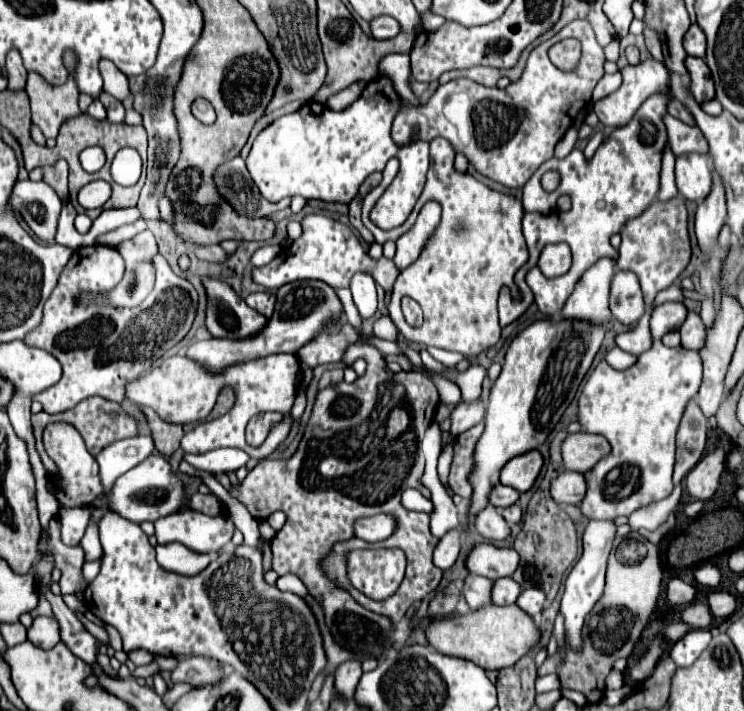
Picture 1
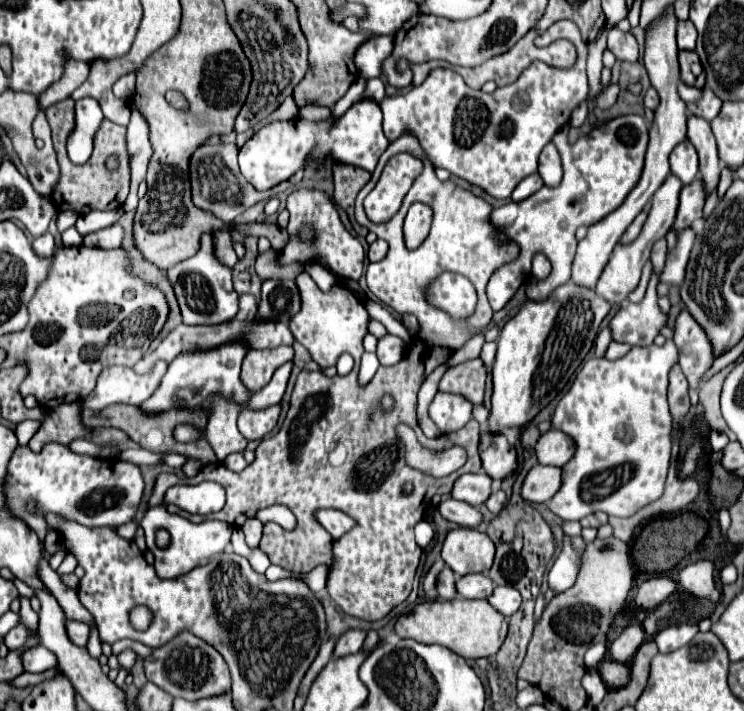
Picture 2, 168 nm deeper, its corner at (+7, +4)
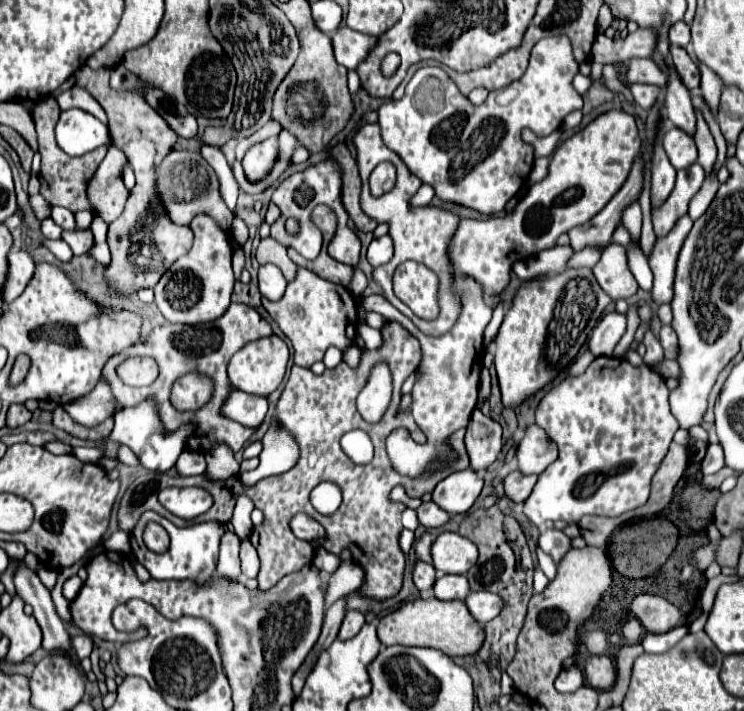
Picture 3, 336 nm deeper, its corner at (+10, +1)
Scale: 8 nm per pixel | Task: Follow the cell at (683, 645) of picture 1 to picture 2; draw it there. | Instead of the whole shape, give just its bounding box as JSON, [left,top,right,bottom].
[653,622,699,654]

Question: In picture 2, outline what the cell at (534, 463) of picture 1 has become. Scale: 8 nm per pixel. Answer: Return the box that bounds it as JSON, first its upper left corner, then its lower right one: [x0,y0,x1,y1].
[479,430,517,480]

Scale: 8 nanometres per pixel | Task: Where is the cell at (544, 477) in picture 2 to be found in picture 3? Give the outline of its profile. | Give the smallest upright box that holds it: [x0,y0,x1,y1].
[504,471,538,503]

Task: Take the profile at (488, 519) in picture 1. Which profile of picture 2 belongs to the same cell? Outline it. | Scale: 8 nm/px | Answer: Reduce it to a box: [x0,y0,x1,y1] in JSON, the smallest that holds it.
[439,498,481,528]

